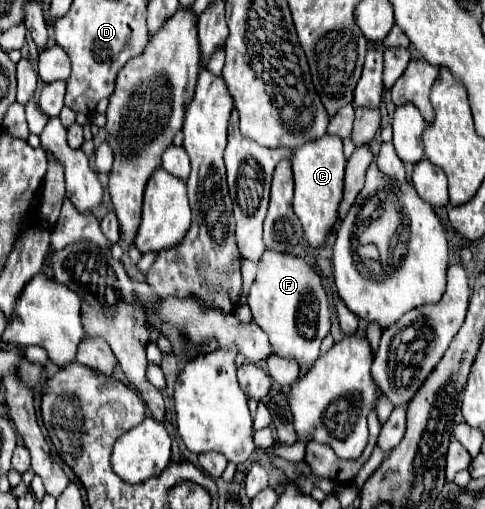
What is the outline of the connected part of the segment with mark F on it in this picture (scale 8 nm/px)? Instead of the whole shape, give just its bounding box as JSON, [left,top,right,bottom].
[249,251,329,371]

